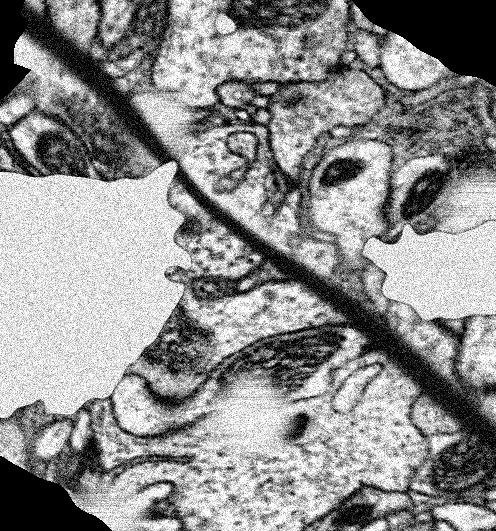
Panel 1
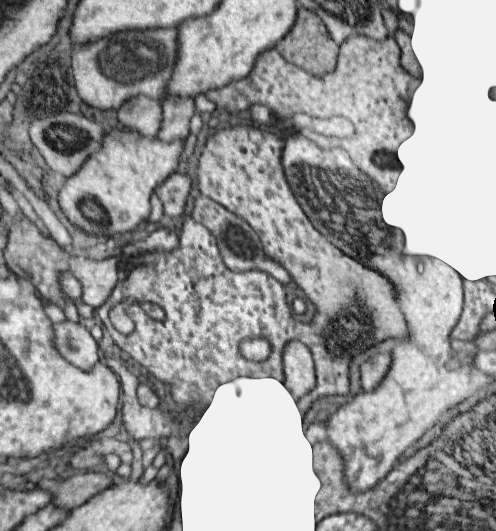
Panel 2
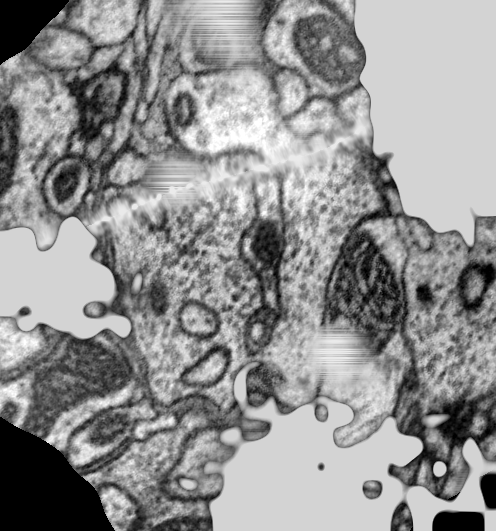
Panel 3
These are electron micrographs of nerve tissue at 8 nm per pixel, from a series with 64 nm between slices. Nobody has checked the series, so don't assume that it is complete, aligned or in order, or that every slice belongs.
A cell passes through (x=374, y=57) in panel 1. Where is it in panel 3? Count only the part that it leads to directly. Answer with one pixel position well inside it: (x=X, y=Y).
(x=103, y=59)

